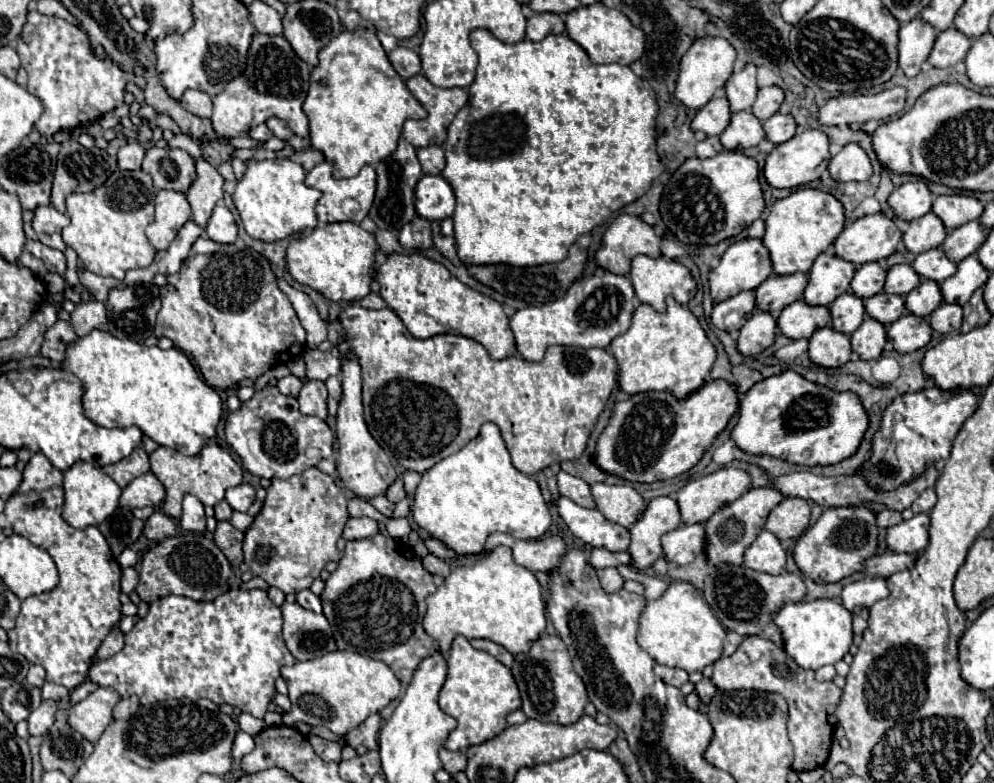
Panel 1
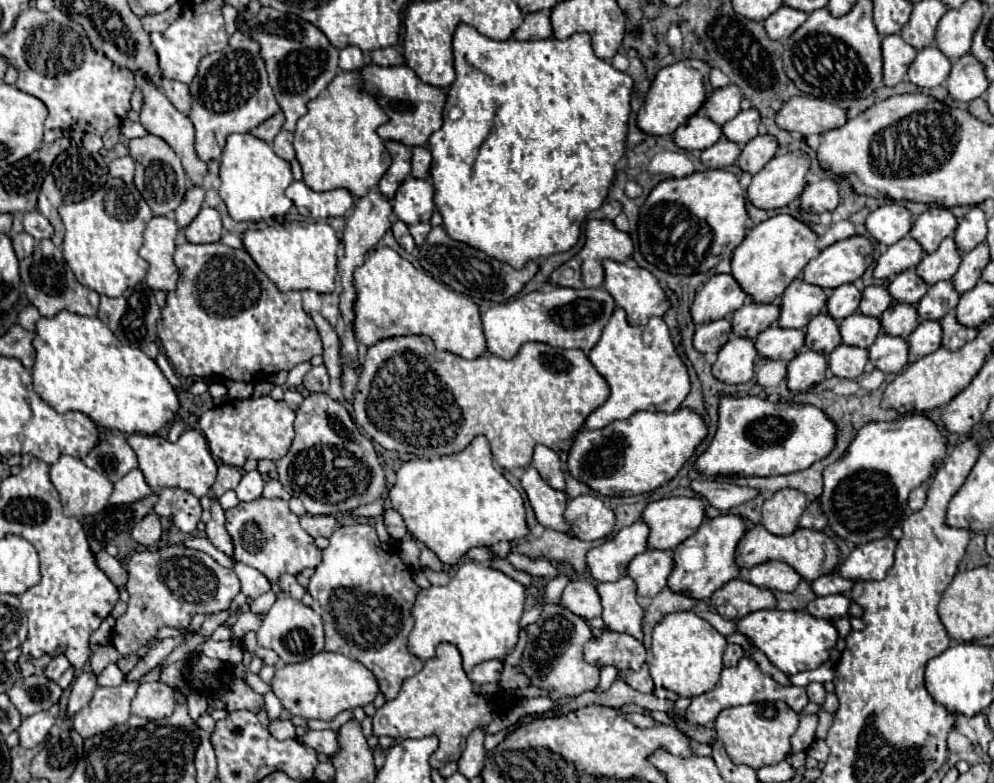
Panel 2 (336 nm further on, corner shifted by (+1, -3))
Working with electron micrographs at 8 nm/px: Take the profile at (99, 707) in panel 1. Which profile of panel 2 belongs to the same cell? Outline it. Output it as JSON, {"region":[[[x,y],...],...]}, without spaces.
{"region":[[[122,681],[118,687],[98,687],[90,705],[72,717],[72,727],[84,739],[94,737],[130,717],[130,701],[136,695],[138,683]]]}

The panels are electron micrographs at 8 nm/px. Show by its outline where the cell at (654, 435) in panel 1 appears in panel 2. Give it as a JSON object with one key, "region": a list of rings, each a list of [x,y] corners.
{"region":[[[688,407],[674,413],[636,411],[624,421],[612,421],[604,429],[580,429],[568,451],[568,471],[602,495],[638,495],[672,481],[708,435],[704,419]]]}

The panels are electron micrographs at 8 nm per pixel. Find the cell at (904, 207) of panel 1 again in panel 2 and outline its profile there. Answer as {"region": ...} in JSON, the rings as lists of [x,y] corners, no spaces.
{"region":[[[892,201],[872,211],[866,219],[866,227],[878,243],[894,245],[910,233],[912,213],[902,203]]]}

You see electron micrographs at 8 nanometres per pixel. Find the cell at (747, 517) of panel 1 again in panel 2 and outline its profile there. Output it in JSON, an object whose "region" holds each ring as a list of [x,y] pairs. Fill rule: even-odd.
{"region":[[[718,515],[714,519],[706,519],[702,523],[702,527],[690,535],[676,551],[674,551],[674,561],[676,561],[676,569],[670,575],[670,583],[668,587],[672,591],[678,593],[690,593],[696,599],[710,599],[710,595],[720,589],[724,583],[728,583],[730,579],[738,579],[740,577],[740,567],[736,565],[736,545],[740,543],[740,539],[746,533],[746,519],[742,515]],[[688,547],[698,547],[704,553],[704,565],[696,571],[690,571],[684,565],[682,559],[682,551]]]}

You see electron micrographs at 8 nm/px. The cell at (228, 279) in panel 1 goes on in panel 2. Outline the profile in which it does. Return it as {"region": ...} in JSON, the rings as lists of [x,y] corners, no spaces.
{"region":[[[224,243],[176,247],[174,263],[180,271],[176,291],[166,297],[162,319],[158,321],[158,337],[174,371],[182,377],[220,375],[230,381],[258,383],[282,369],[290,371],[302,361],[310,361],[322,353],[322,341],[312,317],[302,309],[300,291],[280,291],[266,273],[254,263],[246,251],[226,247]]]}

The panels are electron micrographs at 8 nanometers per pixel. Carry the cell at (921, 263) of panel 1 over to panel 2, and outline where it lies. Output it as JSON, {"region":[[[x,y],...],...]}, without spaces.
{"region":[[[910,269],[910,271],[898,273],[890,281],[888,291],[890,291],[890,295],[898,303],[912,303],[912,305],[916,305],[926,295],[928,285],[926,285],[926,281],[914,269]]]}

